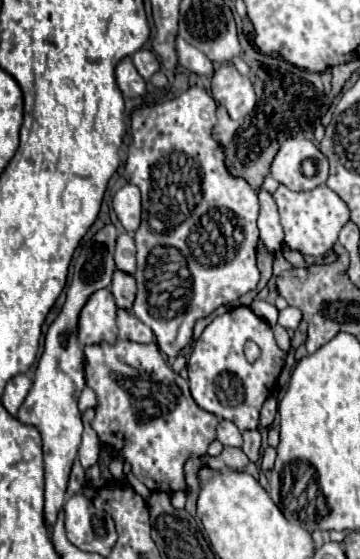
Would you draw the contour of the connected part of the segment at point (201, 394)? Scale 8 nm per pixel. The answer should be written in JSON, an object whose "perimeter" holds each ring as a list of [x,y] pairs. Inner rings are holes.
{"perimeter":[[[234,307],[208,323],[204,333],[194,341],[188,359],[188,383],[194,401],[202,409],[236,423],[240,431],[256,429],[260,423],[260,407],[270,395],[274,377],[278,379],[282,367],[284,351],[276,345],[270,325],[250,307]],[[248,339],[262,349],[262,355],[254,363],[248,363],[244,357],[244,343]]]}

